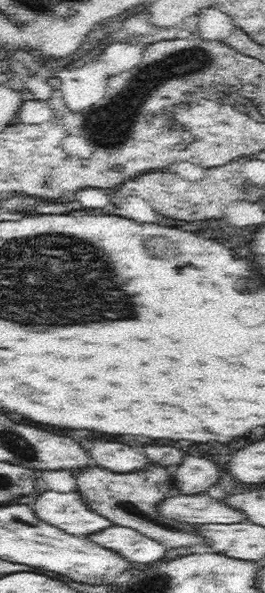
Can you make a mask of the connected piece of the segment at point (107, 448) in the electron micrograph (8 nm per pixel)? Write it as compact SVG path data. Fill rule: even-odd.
M94 441L88 447L88 455L94 459L96 465L112 469L116 473L128 473L138 471L150 465L148 457L144 453L138 453L130 445L114 443L114 441Z

